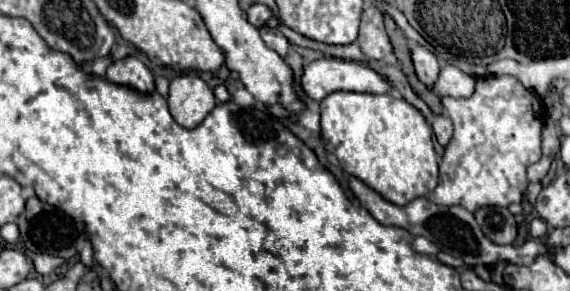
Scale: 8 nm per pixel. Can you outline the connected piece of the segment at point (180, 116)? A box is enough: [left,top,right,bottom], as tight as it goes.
[169,74,217,128]

